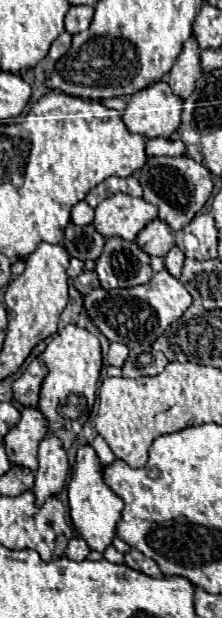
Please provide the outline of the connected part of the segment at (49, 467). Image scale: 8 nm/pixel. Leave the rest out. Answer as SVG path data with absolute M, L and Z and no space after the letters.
M48 434L38 446L38 470L32 488L36 496L36 504L42 506L48 496L54 496L64 488L68 470L70 464L62 440L56 438L54 434Z

